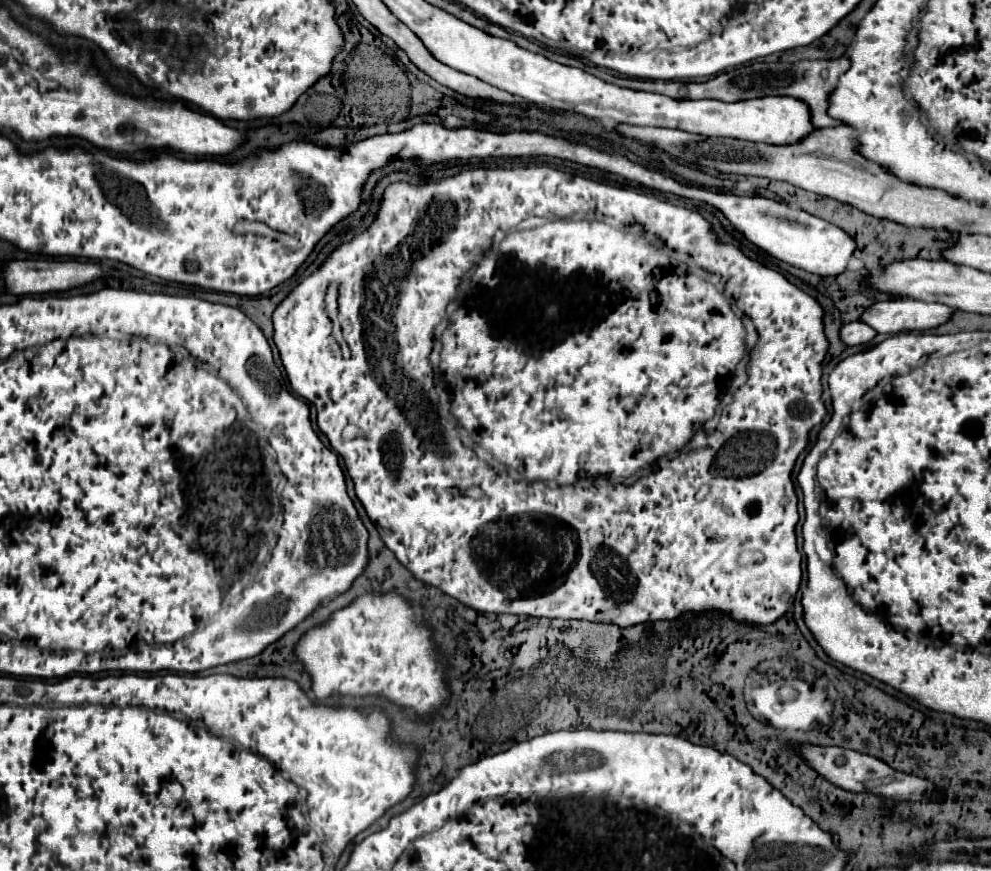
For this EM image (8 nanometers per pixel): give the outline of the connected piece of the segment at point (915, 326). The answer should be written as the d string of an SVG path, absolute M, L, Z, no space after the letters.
M889 299L873 303L861 315L861 321L873 327L877 333L901 333L901 331L927 331L939 327L951 317L953 309L941 303L925 303L913 299Z

